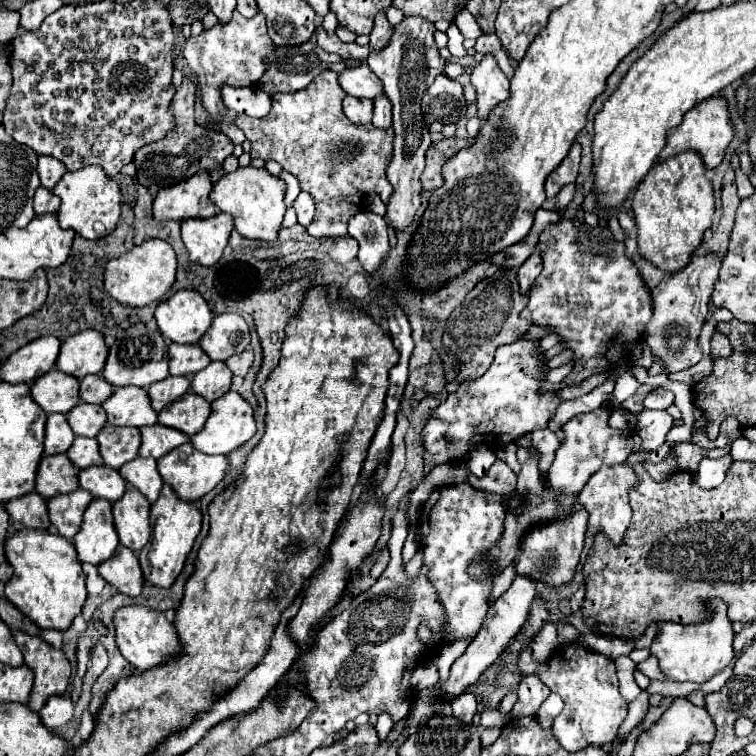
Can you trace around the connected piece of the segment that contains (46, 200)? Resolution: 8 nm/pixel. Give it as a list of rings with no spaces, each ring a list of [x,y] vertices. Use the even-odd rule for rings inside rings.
[[[39,187],[35,191],[35,213],[43,215],[43,213],[57,213],[61,199],[57,195],[53,195],[49,189]]]

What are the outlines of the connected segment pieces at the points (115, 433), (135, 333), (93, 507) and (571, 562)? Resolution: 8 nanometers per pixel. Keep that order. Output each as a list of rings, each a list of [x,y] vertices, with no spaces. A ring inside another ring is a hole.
[[[105,425],[97,435],[101,457],[107,467],[119,469],[121,465],[133,461],[139,453],[141,435],[135,427],[113,427]]]
[[[133,323],[109,347],[109,357],[107,357],[107,363],[101,371],[101,375],[105,375],[105,379],[113,387],[135,385],[135,381],[137,381],[137,387],[149,387],[151,383],[163,381],[165,377],[169,377],[167,343],[165,343],[163,335],[159,331],[149,331],[143,323]]]
[[[93,499],[87,505],[79,533],[73,537],[81,563],[99,565],[109,559],[117,545],[117,531],[113,527],[111,503],[107,499]]]
[[[585,511],[573,513],[567,523],[545,523],[535,527],[523,539],[523,551],[515,559],[515,573],[523,577],[531,577],[535,583],[547,583],[549,587],[563,587],[573,581],[575,567],[579,563],[583,551],[583,533],[587,529]]]

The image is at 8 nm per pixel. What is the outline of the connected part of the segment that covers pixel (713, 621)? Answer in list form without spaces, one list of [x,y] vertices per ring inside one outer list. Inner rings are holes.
[[[711,599],[713,617],[699,625],[659,623],[659,633],[649,651],[659,659],[659,669],[671,681],[705,683],[733,659],[733,627],[727,619],[727,607],[721,599]]]

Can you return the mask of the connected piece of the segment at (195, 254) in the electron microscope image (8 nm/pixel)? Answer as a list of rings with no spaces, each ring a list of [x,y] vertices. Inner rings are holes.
[[[217,213],[209,219],[185,219],[181,221],[181,237],[187,247],[189,259],[197,265],[215,265],[227,239],[233,231],[233,219],[229,213]]]

